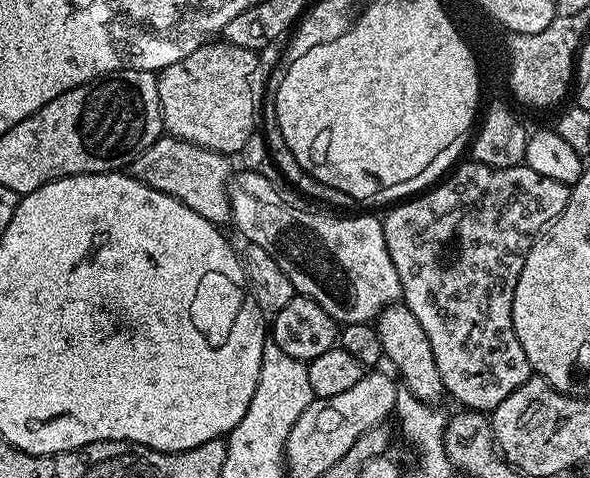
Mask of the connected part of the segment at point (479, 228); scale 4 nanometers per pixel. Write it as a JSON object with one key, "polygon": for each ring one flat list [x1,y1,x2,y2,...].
{"polygon":[[466,163,432,192,399,202,382,222,389,258,393,258,397,278,401,278,402,303,413,310,413,318,421,322,429,337,444,393,464,409,487,414,533,375,513,330,513,290,517,290,517,278,521,278,521,266,525,266,533,242,563,213,571,188,557,178,537,174,526,163,512,168]]}

